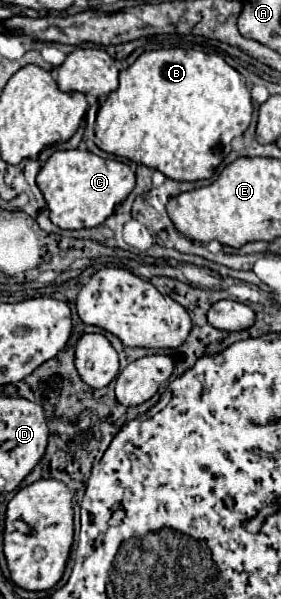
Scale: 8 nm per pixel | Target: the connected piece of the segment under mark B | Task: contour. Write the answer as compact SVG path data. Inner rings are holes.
M162 48L141 53L131 67L119 73L119 87L109 93L97 111L95 139L99 149L127 157L139 165L149 165L169 179L199 181L213 177L217 165L229 155L231 141L241 137L249 127L251 115L253 101L243 77L217 53L205 53L193 48Z

